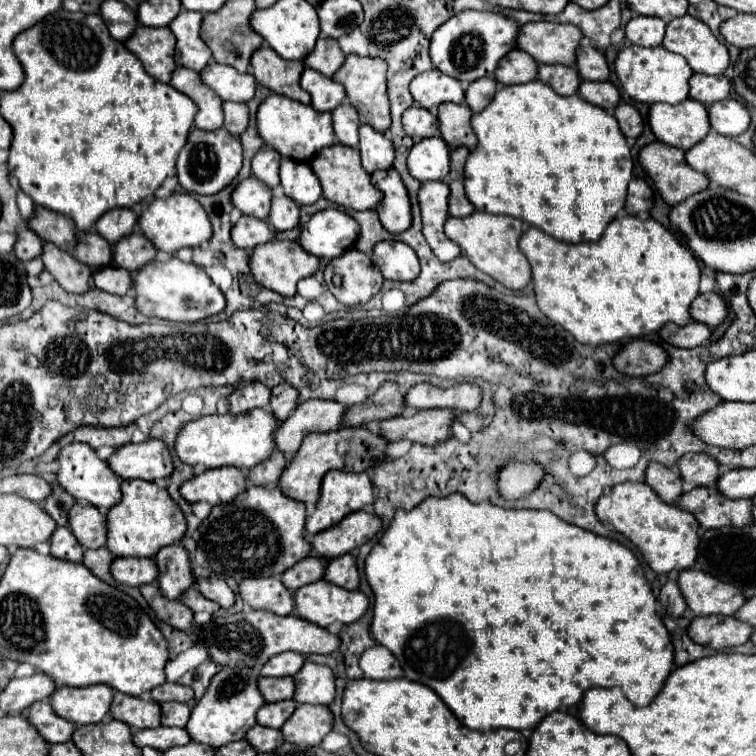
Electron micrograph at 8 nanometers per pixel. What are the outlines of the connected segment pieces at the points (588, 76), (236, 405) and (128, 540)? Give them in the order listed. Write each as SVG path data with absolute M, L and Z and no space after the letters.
M580 46L578 52L578 72L582 80L608 80L610 78L610 66L606 62L604 52L594 50L592 46Z
M252 382L248 386L236 388L228 396L228 414L242 414L254 408L268 408L270 388L262 382Z
M122 480L122 500L106 514L106 548L116 557L153 558L162 546L180 542L186 532L182 510L154 482Z

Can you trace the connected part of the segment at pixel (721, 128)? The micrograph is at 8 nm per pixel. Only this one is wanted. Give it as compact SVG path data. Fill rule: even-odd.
M732 98L710 104L708 114L710 114L712 130L722 134L722 136L732 136L732 138L740 136L750 126L748 108L744 104L740 104L738 100L732 100Z

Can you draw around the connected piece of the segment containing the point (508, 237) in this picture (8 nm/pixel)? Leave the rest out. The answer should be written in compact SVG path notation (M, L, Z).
M474 212L466 218L448 218L444 232L446 236L456 242L462 248L462 254L484 274L492 276L500 284L504 284L510 290L522 290L532 280L530 264L526 256L518 248L518 240L524 232L526 224L512 216L496 216L488 212Z

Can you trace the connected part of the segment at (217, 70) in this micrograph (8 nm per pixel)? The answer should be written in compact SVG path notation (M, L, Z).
M210 60L200 76L202 82L208 84L222 100L248 102L256 92L256 78L252 74L240 74L216 60Z

